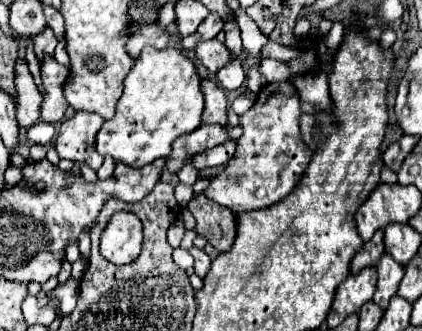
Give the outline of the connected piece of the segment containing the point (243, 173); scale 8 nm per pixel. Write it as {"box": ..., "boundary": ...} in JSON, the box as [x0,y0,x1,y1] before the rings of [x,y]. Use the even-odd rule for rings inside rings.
{"box":[204,82,312,214],"boundary":[[[292,82],[268,84],[262,88],[256,104],[240,116],[244,136],[236,142],[232,162],[216,176],[210,176],[210,186],[204,190],[204,196],[230,208],[234,214],[268,208],[288,196],[312,156],[312,150],[300,136],[300,104],[300,96]]]}

